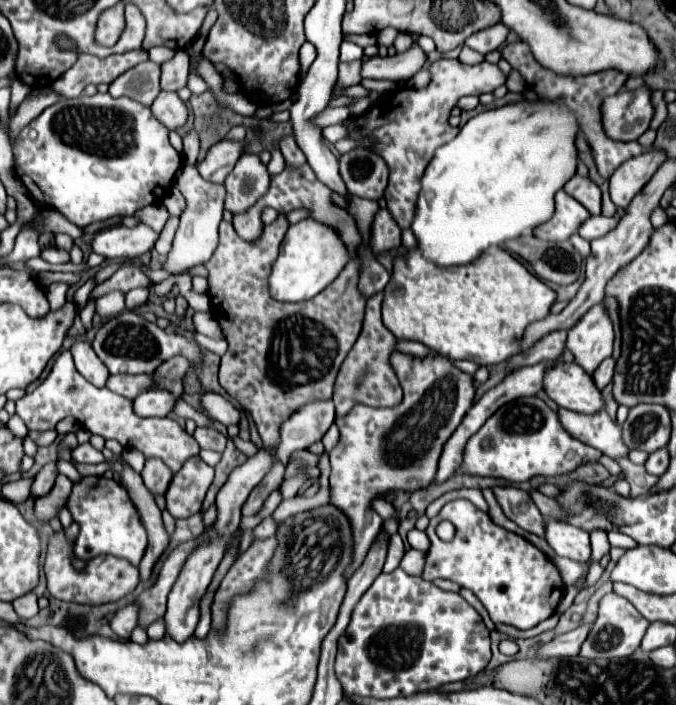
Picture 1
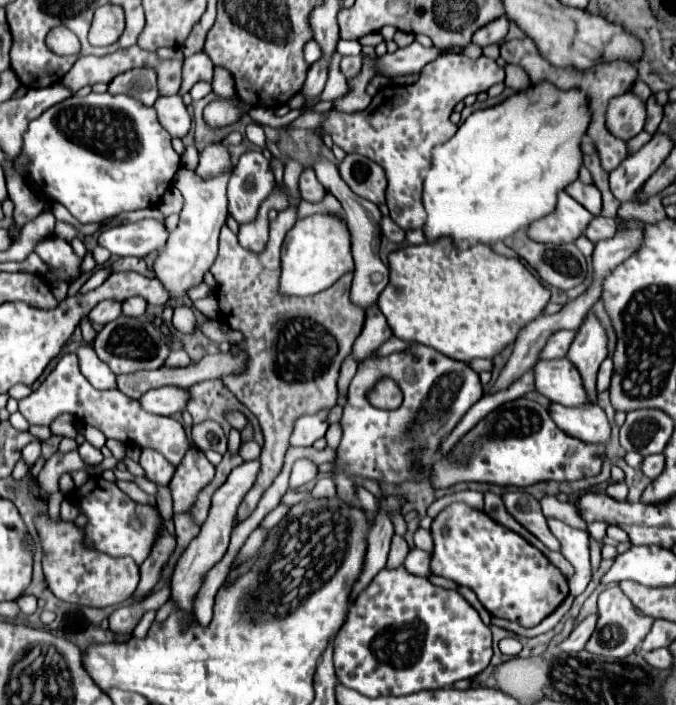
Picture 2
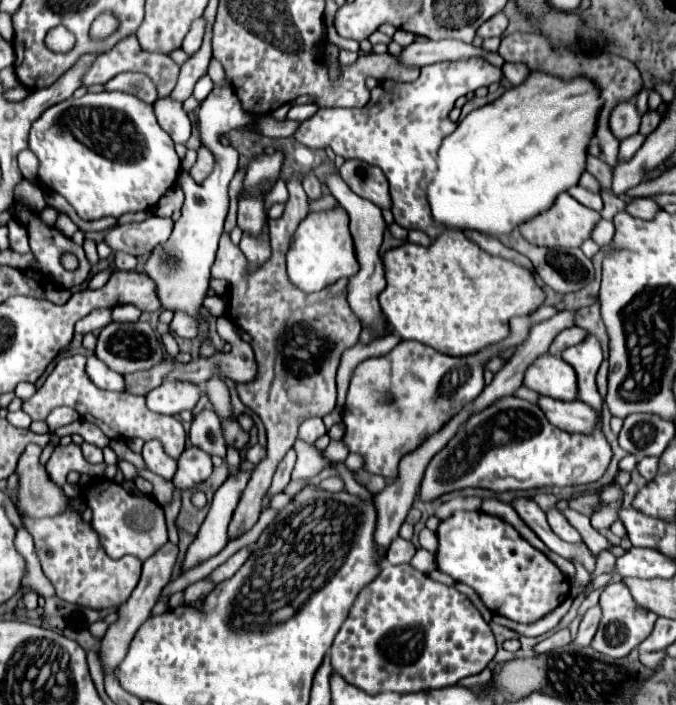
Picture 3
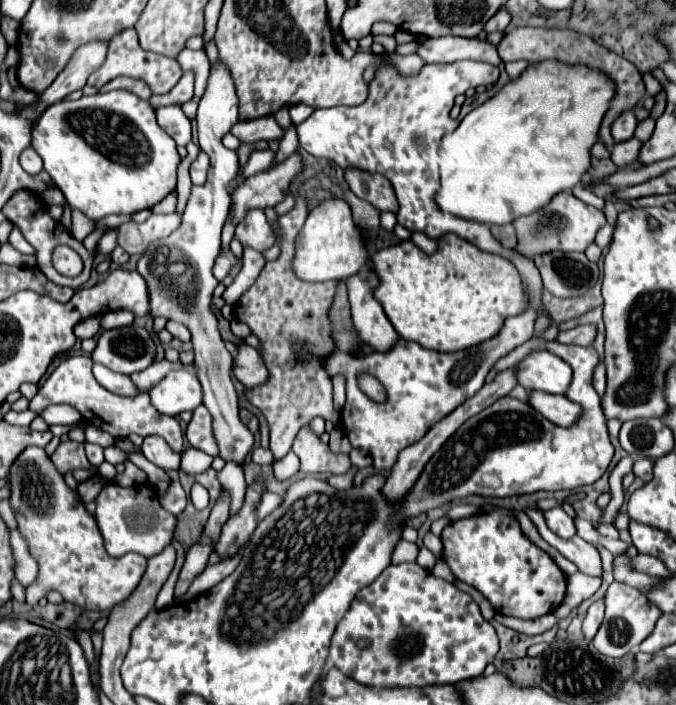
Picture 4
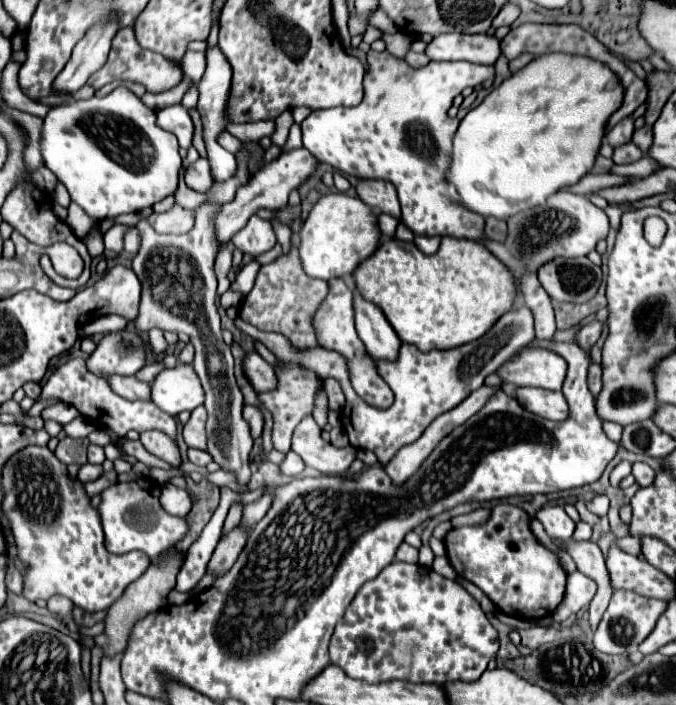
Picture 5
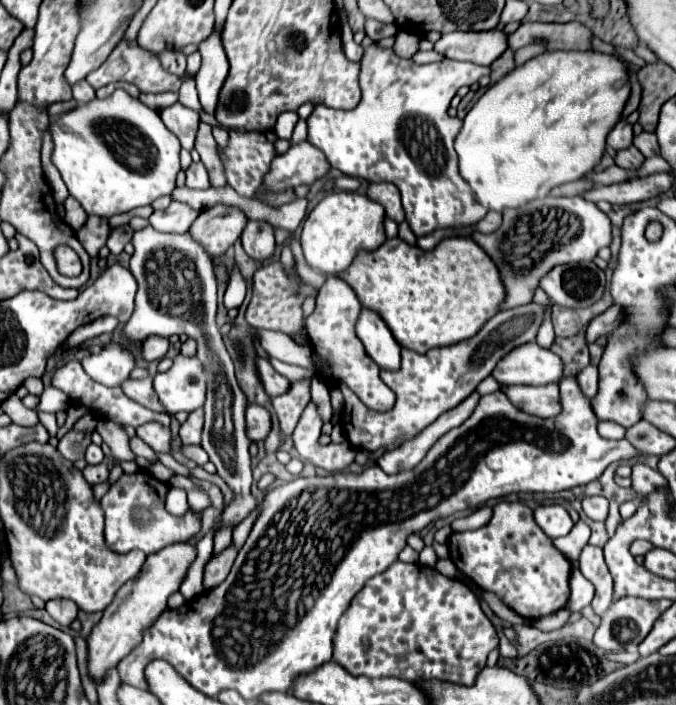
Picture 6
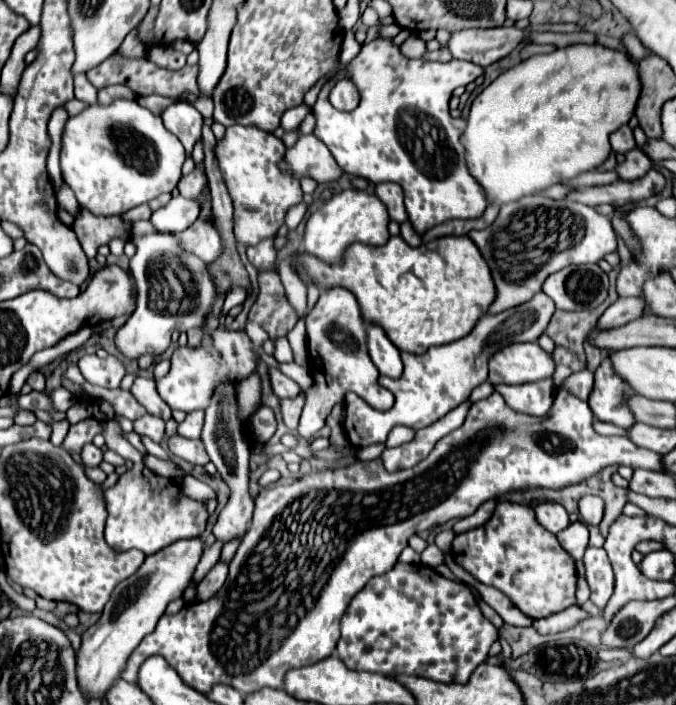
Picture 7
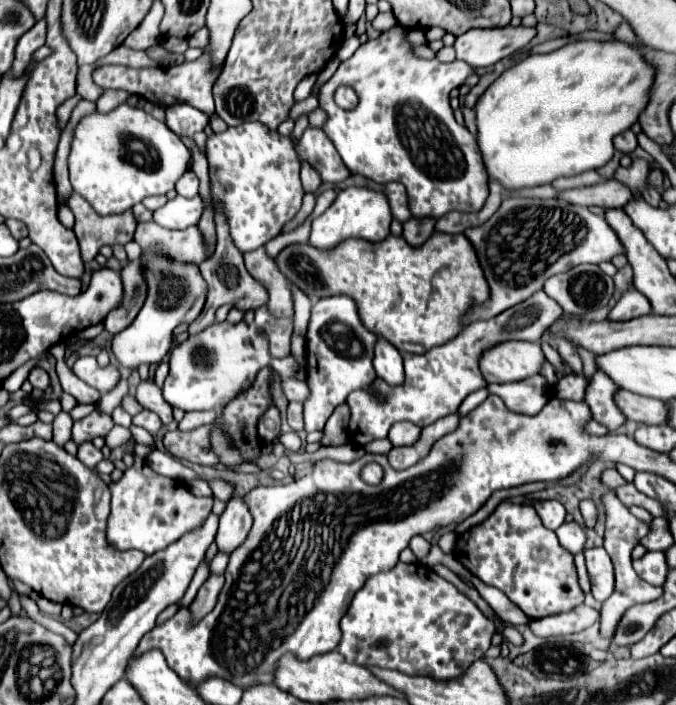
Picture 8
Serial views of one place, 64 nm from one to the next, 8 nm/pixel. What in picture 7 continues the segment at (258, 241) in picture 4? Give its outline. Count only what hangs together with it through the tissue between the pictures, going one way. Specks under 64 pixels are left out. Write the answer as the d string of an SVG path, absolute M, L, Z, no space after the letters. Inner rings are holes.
M262 240L260 244L256 246L250 246L246 250L246 256L248 256L248 262L258 270L258 272L278 272L278 266L276 266L276 250L272 246L272 240Z

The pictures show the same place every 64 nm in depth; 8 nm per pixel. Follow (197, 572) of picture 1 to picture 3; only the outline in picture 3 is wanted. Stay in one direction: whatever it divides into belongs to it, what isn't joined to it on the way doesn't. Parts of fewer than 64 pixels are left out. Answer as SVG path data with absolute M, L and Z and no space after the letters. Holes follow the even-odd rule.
M242 470L236 478L228 478L218 488L218 492L214 494L214 500L210 504L210 512L208 512L198 536L194 538L194 542L188 548L188 554L184 560L184 570L190 570L190 568L202 564L204 560L218 554L226 546L228 524L232 520L234 508L244 492L248 480L250 480L250 472Z

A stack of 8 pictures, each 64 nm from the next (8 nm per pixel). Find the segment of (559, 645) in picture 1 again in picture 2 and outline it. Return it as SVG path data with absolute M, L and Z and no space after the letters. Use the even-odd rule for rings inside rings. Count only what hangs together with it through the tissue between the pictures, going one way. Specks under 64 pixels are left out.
M588 614L574 630L572 634L558 646L560 650L564 652L578 652L578 650L584 650L586 642L590 640L594 628L596 628L596 620L598 620L598 614Z

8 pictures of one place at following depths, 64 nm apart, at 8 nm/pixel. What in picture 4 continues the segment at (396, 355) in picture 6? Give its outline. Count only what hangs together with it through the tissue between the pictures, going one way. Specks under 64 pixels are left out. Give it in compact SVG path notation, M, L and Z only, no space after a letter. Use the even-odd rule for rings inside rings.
M366 266L356 276L350 276L346 280L346 286L350 296L352 320L360 340L372 346L374 352L390 352L398 340L398 334L386 318L382 306L372 296L372 290L378 286L378 278L374 276L372 268Z

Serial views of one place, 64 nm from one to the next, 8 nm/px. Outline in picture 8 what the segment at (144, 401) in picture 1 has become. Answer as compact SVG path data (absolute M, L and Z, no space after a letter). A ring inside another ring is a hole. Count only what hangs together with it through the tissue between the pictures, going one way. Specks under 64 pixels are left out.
M244 320L230 324L214 322L198 334L178 342L170 352L170 374L164 382L162 394L168 404L188 410L222 410L234 400L252 380L258 370L270 366L270 342L264 332L248 326Z

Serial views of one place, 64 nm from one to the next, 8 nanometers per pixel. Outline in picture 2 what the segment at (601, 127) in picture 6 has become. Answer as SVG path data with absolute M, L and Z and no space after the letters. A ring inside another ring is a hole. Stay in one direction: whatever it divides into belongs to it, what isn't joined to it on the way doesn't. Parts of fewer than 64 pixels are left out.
M538 82L518 94L512 94L510 98L506 98L504 102L492 106L492 108L484 108L484 110L476 110L472 112L458 128L458 132L444 144L440 144L434 148L432 152L432 158L434 158L434 164L432 164L432 178L428 176L424 180L424 208L426 208L426 214L428 214L428 220L426 220L426 226L424 226L424 234L428 240L436 240L440 236L452 236L458 244L456 244L456 250L464 250L466 246L474 244L474 242L482 242L482 244L492 244L492 242L498 242L498 240L504 240L506 236L512 236L514 232L518 230L524 230L526 224L532 224L534 220L546 216L548 212L554 210L556 206L556 198L558 198L558 192L564 190L568 184L572 184L576 178L578 178L578 172L580 172L580 166L582 166L582 150L580 150L580 144L582 144L582 136L586 134L588 130L588 124L590 124L590 102L584 100L584 92L580 92L580 88L570 88L570 90L560 90L556 88L554 84L550 82Z

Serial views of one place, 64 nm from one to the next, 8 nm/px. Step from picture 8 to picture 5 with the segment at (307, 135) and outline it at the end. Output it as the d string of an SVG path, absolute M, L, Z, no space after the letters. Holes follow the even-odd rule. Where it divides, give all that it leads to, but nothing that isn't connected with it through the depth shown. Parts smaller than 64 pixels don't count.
M302 146L302 148L296 148L292 152L286 152L286 154L280 154L276 160L272 160L270 164L266 164L248 184L240 186L238 192L236 192L236 198L228 204L224 204L220 208L220 212L216 214L216 242L222 246L222 244L228 244L232 240L232 236L236 232L240 232L240 228L244 228L244 224L248 222L248 218L258 210L258 208L280 208L280 206L286 206L288 202L288 194L290 190L298 188L300 184L304 184L318 168L318 160Z

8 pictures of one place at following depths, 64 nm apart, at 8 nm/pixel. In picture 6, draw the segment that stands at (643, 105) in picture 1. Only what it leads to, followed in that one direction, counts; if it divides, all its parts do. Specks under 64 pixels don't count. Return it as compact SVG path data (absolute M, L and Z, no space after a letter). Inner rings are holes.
M620 120L616 124L616 128L608 134L608 146L612 146L614 150L624 150L628 146L632 146L632 126L626 120Z

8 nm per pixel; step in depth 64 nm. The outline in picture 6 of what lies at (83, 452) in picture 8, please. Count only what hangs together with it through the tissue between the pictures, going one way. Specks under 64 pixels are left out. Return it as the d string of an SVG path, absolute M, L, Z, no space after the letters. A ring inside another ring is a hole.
M90 444L88 448L86 448L86 462L88 464L100 464L102 460L104 460L104 452L102 452L102 448L100 446L96 446L96 444Z

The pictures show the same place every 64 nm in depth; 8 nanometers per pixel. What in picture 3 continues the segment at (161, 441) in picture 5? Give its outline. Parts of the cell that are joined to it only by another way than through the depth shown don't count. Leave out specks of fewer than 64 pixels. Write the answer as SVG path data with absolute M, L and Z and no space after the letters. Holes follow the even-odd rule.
M148 440L142 448L142 456L148 464L148 468L154 474L160 474L166 480L172 480L176 474L176 460L172 460L172 456L168 456L162 448L162 444L158 440Z

